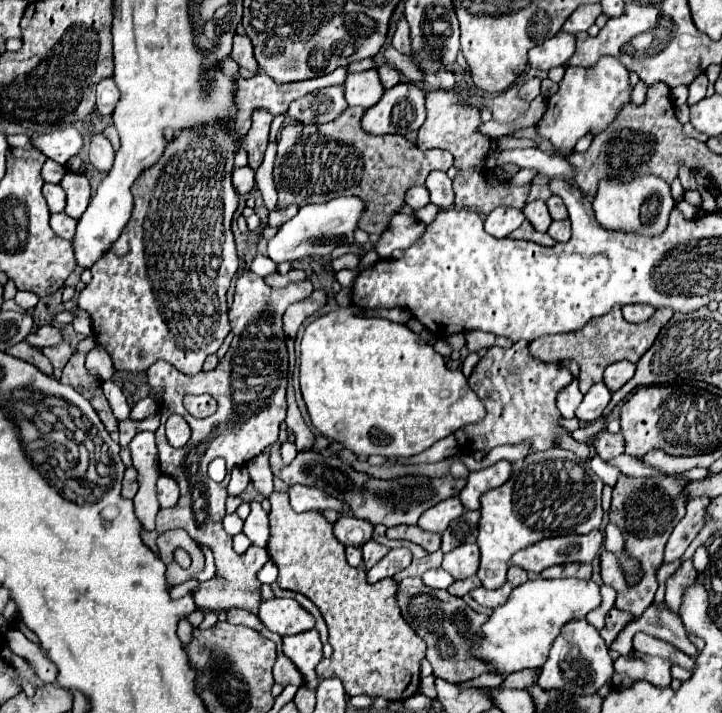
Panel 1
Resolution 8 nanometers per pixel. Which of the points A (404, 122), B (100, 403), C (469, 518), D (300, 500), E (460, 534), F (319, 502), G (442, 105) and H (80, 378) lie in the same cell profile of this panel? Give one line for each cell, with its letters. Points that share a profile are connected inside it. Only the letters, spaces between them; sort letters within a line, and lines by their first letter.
A
B H
C E
D F
G

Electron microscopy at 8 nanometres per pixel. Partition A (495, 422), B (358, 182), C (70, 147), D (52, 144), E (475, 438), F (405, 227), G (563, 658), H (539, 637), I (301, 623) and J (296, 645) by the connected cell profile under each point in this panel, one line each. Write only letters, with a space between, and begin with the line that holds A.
A E
B
C D
F
G
H
I
J

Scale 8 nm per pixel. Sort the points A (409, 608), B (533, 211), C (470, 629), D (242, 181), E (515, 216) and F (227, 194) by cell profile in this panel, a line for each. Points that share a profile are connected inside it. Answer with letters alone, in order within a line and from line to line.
A C
B
D
E
F

